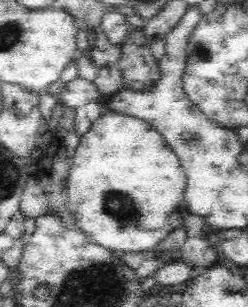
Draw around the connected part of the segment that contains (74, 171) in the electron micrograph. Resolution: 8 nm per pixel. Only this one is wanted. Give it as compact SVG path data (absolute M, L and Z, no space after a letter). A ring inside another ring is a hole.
M104 111L103 114L100 115L100 118L90 126L90 130L86 132L86 135L79 139L79 146L77 147L75 156L72 158L69 167L69 176L67 177L69 208L75 215L75 220L77 221L80 230L82 230L92 242L116 252L117 254L143 253L156 249L156 246L158 246L164 238L166 238L175 228L182 225L185 214L184 191L186 188L186 175L184 175L184 170L176 155L172 153L172 150L169 150L168 146L164 146L164 139L160 138L160 136L161 135L158 134L156 130L152 129L152 126L150 126L148 122L140 120L140 118Z

